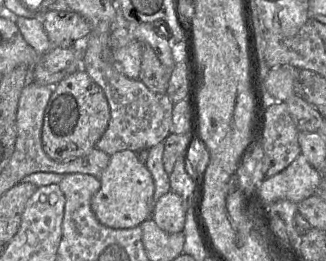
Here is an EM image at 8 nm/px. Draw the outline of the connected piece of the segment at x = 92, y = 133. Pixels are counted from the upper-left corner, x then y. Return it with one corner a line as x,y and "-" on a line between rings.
83,69
67,75
52,90
41,133
45,153
59,162
86,156
96,147
109,124
110,108
103,90

